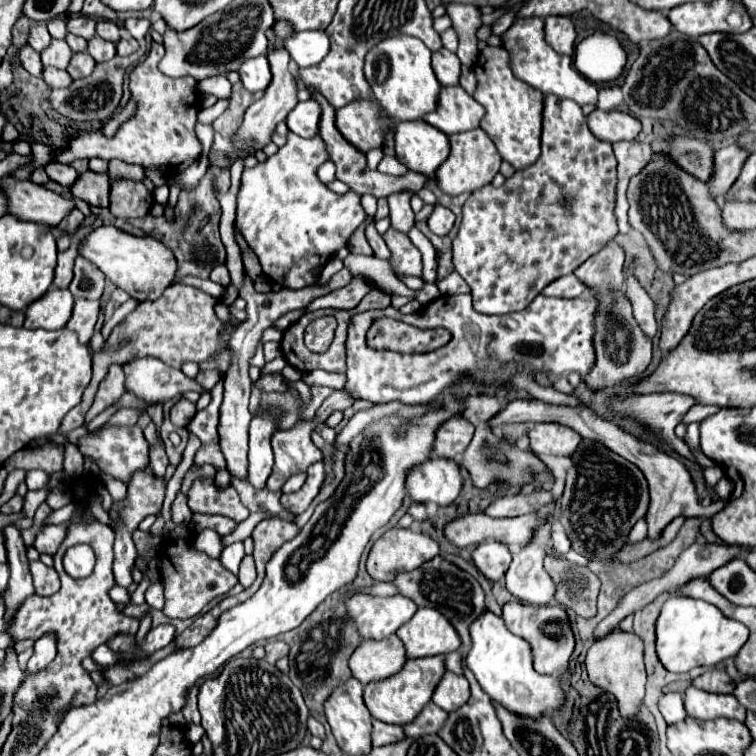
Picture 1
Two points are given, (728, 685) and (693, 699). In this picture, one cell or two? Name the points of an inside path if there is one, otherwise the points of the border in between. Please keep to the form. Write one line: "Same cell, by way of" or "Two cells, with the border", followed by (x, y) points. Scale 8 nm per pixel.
Two cells, with the border (691, 684), (694, 687), (701, 689), (702, 691), (707, 691), (708, 693), (733, 694)

